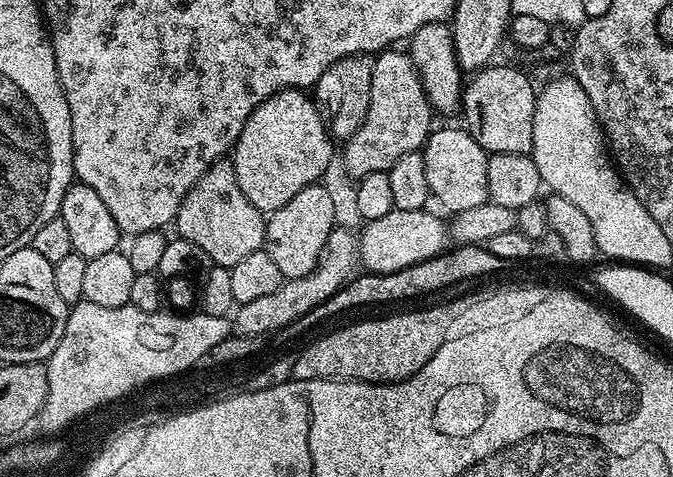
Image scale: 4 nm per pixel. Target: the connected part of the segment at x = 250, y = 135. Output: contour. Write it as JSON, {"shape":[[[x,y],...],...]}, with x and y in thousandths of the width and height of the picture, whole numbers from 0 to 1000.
{"shape":[[[426,184],[395,205],[395,214],[385,218],[371,247],[366,247],[366,264],[360,264],[360,281],[342,321],[342,333],[354,373],[354,390],[360,390],[360,407],[377,423],[385,444],[403,449],[425,432],[425,423],[431,423],[443,398],[455,398],[455,390],[477,375],[475,367],[493,344],[493,302],[495,287],[471,212],[456,191]]]}

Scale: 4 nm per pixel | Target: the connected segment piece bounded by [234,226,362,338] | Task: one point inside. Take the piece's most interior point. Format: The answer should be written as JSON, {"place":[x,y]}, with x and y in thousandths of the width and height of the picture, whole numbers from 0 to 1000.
{"place":[438,625]}

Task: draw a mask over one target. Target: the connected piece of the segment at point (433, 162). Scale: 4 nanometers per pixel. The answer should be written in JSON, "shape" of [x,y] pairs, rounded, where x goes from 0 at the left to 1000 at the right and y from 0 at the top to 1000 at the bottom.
{"shape":[[[688,266],[654,268],[637,277],[636,296],[629,306],[633,340],[633,382],[640,417],[648,419],[669,449],[700,440],[725,423],[722,390],[722,340],[727,321]]]}

